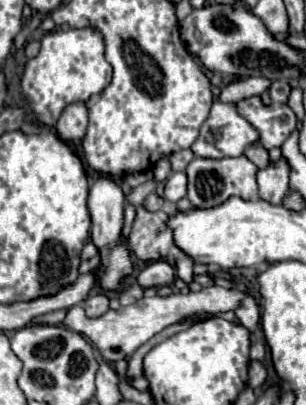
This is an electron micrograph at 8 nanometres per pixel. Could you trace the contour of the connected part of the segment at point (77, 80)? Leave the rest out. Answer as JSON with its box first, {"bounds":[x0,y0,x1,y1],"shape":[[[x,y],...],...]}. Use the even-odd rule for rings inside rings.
{"bounds":[22,28,112,128],"shape":[[[92,28],[52,30],[40,44],[40,54],[28,60],[24,68],[22,94],[30,102],[38,122],[52,128],[66,104],[88,102],[112,82],[112,66],[104,58],[102,36]]]}

